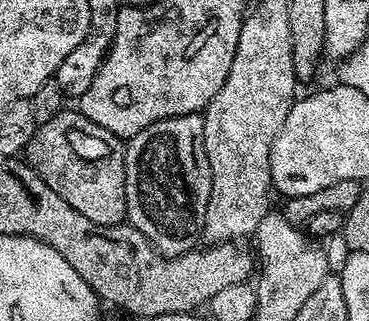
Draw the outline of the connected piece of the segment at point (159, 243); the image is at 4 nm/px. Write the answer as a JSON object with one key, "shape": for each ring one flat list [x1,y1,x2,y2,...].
{"shape":[[192,112,191,114,172,116,166,120,155,122,151,126,147,126,147,130,139,130,139,134,128,137,125,144,125,215,128,223,142,231,154,247,168,258,174,258,174,256,184,257,192,248,198,247,200,240,197,239,200,238,201,231,207,227,205,215,209,209,209,199,211,198,211,166,207,162,207,150,205,149,205,139,203,138,204,129,204,115,201,112]]}

